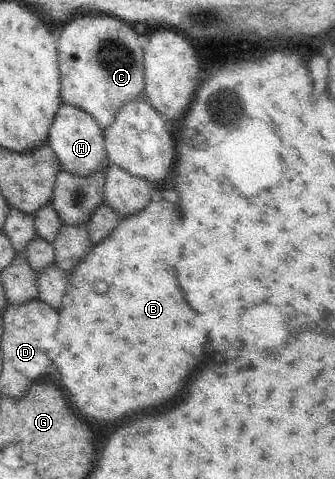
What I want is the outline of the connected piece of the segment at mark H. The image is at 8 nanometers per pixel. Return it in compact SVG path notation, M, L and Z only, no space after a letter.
M62 102L48 134L47 142L58 156L62 170L72 172L74 176L88 176L92 172L102 170L107 163L111 164L107 159L103 129L94 116L90 116L90 113L84 112L78 106L74 108Z

